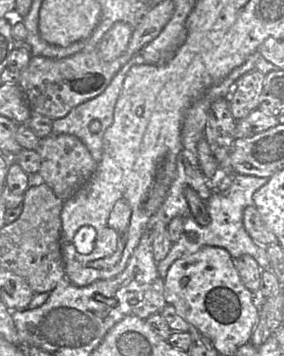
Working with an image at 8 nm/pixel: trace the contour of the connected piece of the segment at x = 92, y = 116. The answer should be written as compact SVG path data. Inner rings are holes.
M140 53L119 70L103 93L74 107L65 117L54 120L52 133L78 137L94 160L99 162L102 156L103 135L113 123L114 109L123 82L130 68L138 61ZM93 120L101 123L101 130L98 133L90 130L90 123Z

